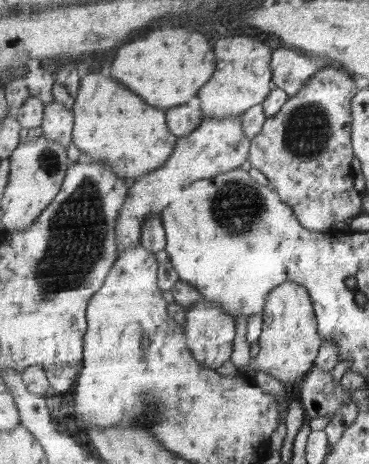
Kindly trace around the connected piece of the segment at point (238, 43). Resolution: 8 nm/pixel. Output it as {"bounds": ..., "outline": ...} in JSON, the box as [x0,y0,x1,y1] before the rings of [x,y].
{"bounds":[200,36,274,119],"outline":[[[248,36],[222,38],[214,46],[217,67],[214,76],[200,90],[200,109],[208,119],[238,117],[254,106],[263,103],[274,88],[273,68],[271,65],[273,52],[270,46],[258,42]]]}

